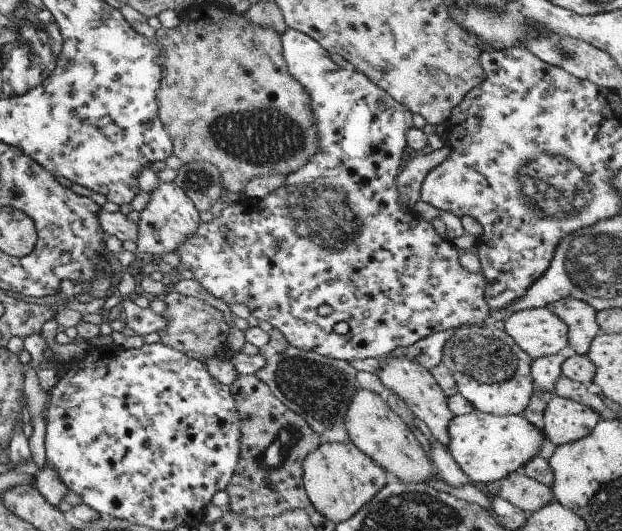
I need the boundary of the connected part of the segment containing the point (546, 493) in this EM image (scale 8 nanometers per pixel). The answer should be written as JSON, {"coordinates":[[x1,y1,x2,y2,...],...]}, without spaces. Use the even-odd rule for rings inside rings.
{"coordinates":[[522,472,509,474,507,478,500,480,501,488,498,495,503,500,518,506,523,512,533,514,551,503,554,494,552,487,541,484,533,478,525,476]]}

